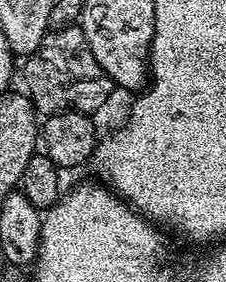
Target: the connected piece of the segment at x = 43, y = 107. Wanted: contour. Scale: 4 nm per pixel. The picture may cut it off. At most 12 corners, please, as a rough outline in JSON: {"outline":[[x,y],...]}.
{"outline":[[81,28],[51,32],[25,58],[42,115],[94,115],[113,93]]}

